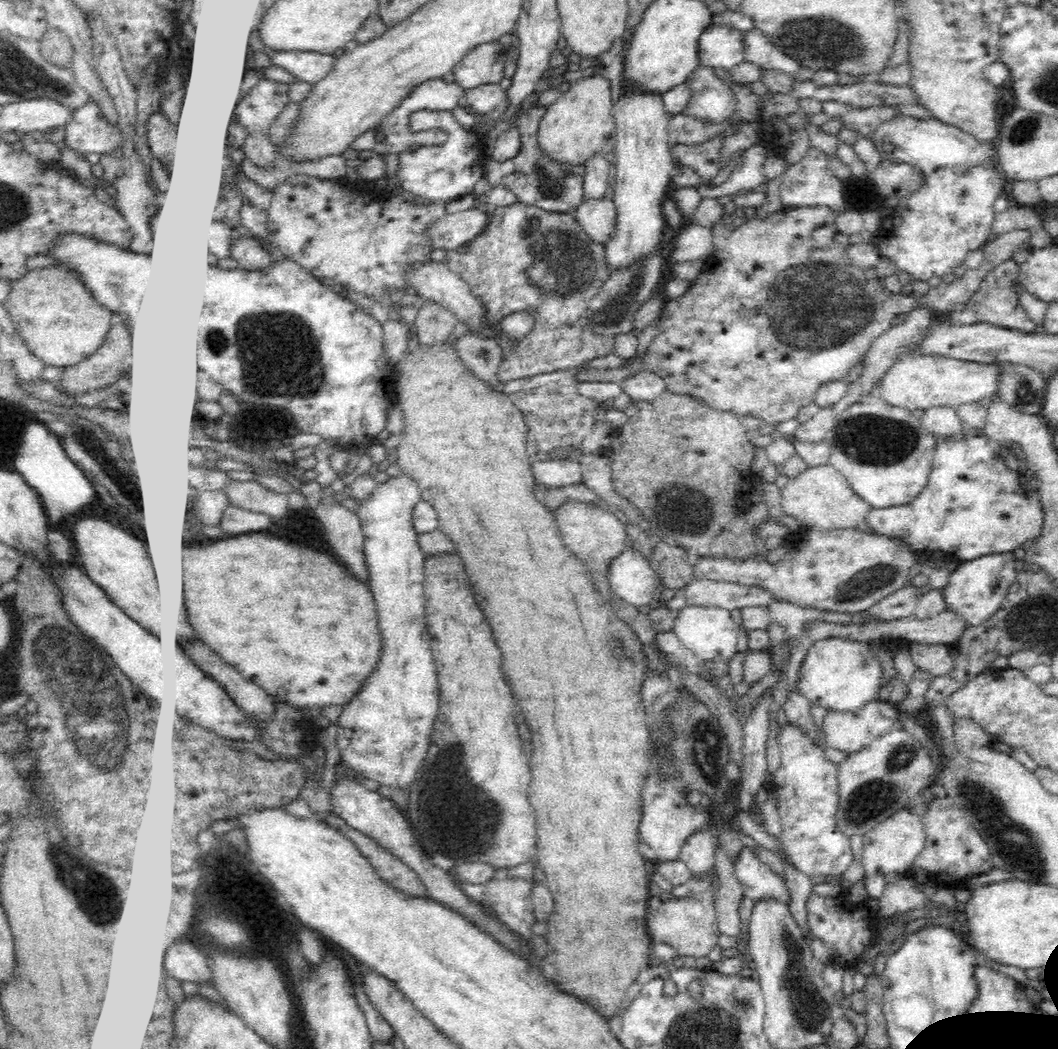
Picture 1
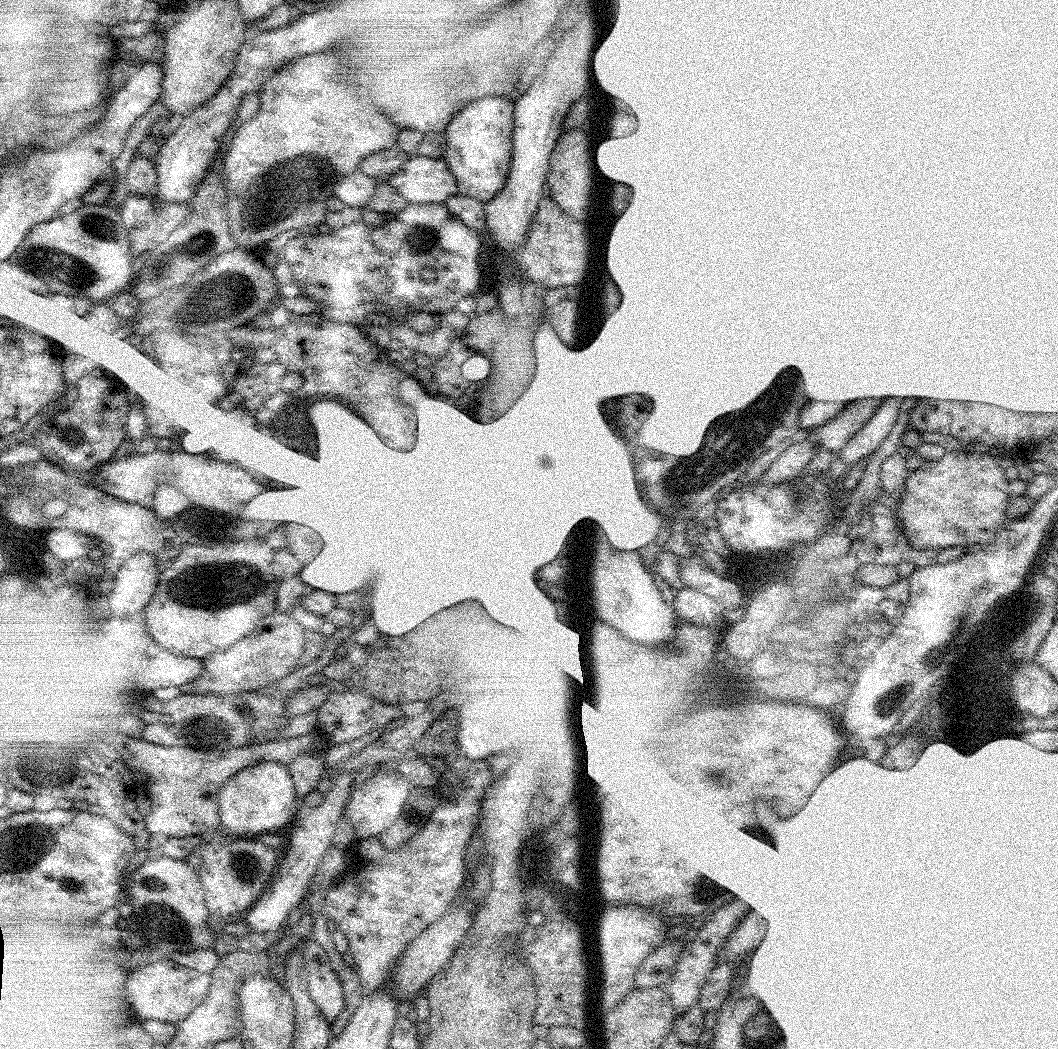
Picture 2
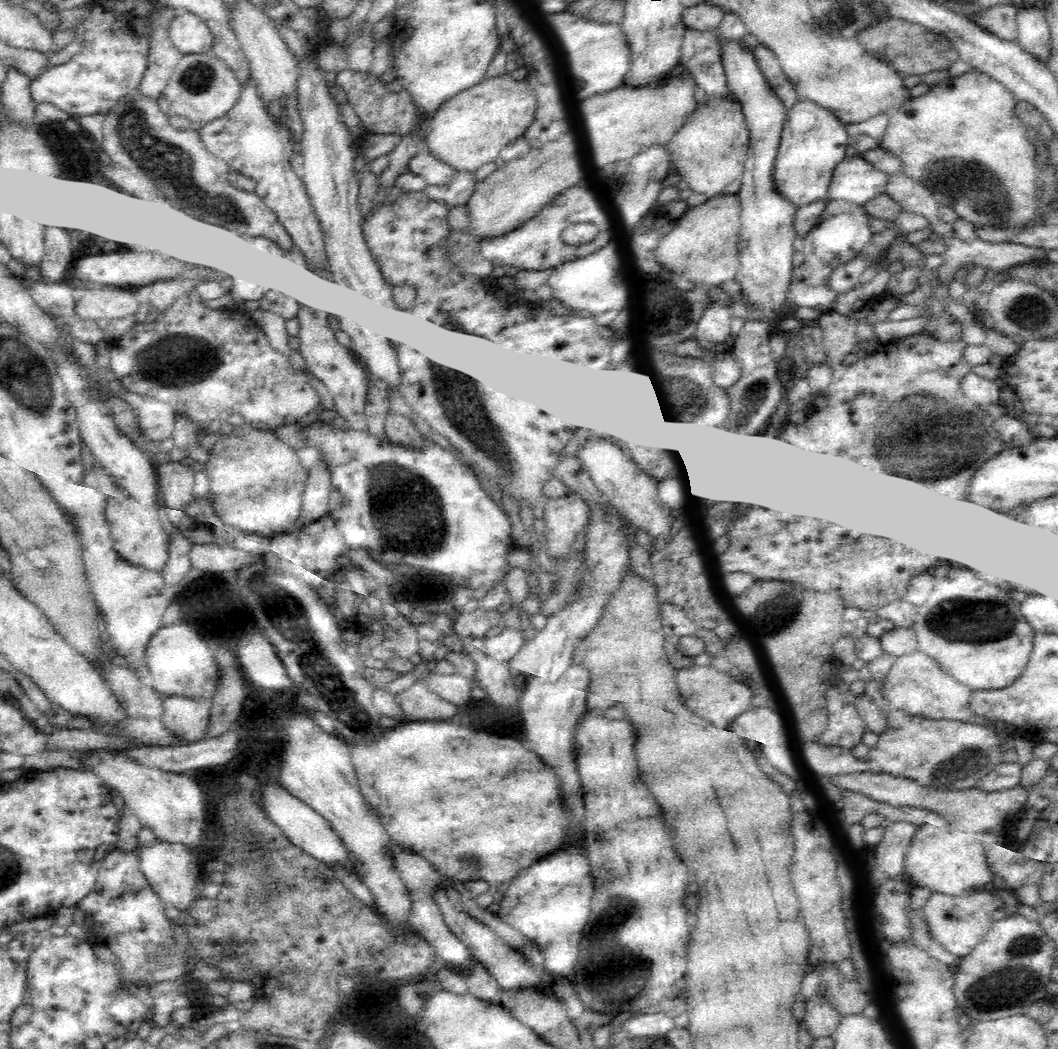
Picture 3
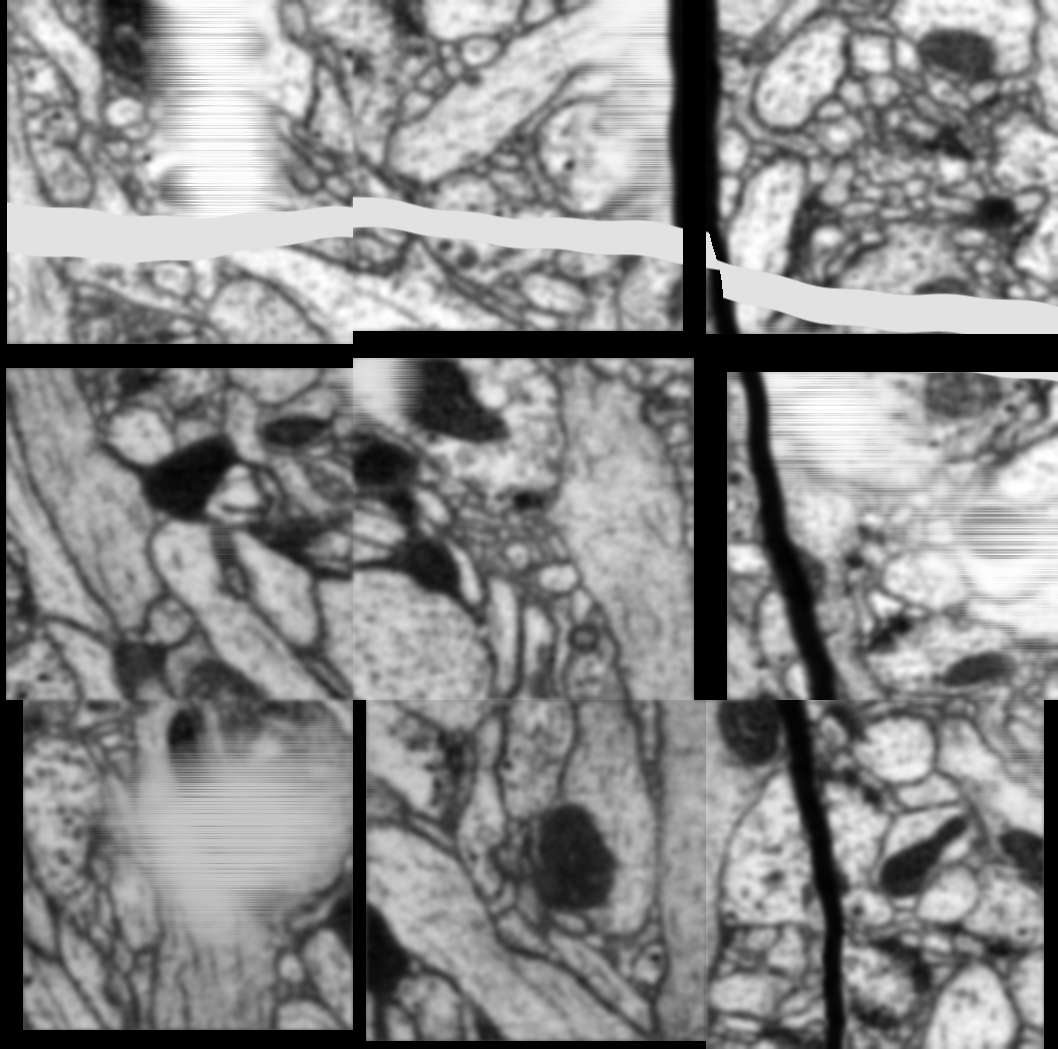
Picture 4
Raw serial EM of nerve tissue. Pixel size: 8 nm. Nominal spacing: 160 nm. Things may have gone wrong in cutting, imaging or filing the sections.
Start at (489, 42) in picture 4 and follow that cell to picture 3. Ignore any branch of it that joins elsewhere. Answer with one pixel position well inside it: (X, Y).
(436, 173)

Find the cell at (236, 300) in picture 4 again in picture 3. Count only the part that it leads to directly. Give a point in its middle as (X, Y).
(255, 483)

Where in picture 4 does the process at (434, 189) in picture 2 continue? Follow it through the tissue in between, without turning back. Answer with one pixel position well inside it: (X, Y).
(869, 52)

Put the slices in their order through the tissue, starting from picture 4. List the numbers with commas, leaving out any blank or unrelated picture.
4, 1, 3, 2

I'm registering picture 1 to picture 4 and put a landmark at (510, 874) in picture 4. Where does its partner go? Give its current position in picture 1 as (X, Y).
(384, 828)

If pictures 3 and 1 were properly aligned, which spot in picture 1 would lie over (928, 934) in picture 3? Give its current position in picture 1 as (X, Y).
(821, 741)

